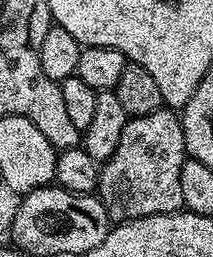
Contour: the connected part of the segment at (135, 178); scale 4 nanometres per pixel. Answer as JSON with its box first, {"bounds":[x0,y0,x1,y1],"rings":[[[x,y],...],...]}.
{"bounds":[98,106,188,224],"rings":[[[165,106],[152,114],[129,117],[116,145],[116,154],[101,165],[98,191],[104,210],[114,224],[126,220],[183,211],[180,170],[188,158],[182,121],[177,111]]]}

